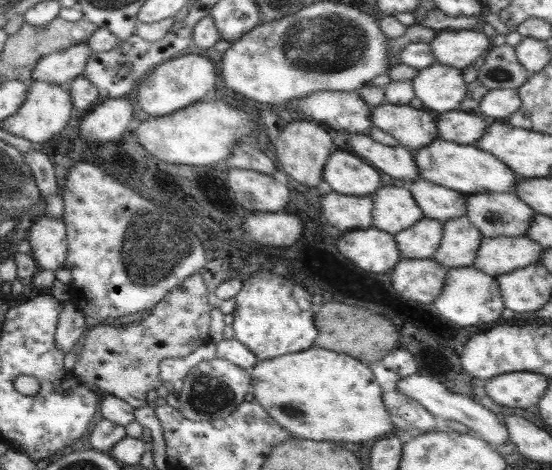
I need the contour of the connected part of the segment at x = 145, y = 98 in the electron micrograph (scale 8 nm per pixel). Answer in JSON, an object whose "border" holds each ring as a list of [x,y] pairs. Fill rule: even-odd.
{"border":[[[186,54],[156,65],[138,84],[138,104],[152,116],[164,116],[203,100],[216,86],[216,67],[206,57]]]}

